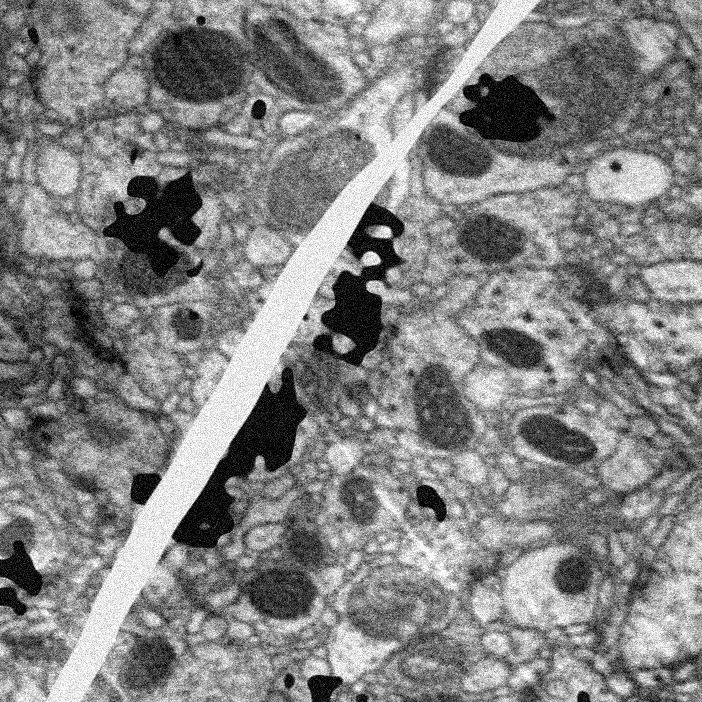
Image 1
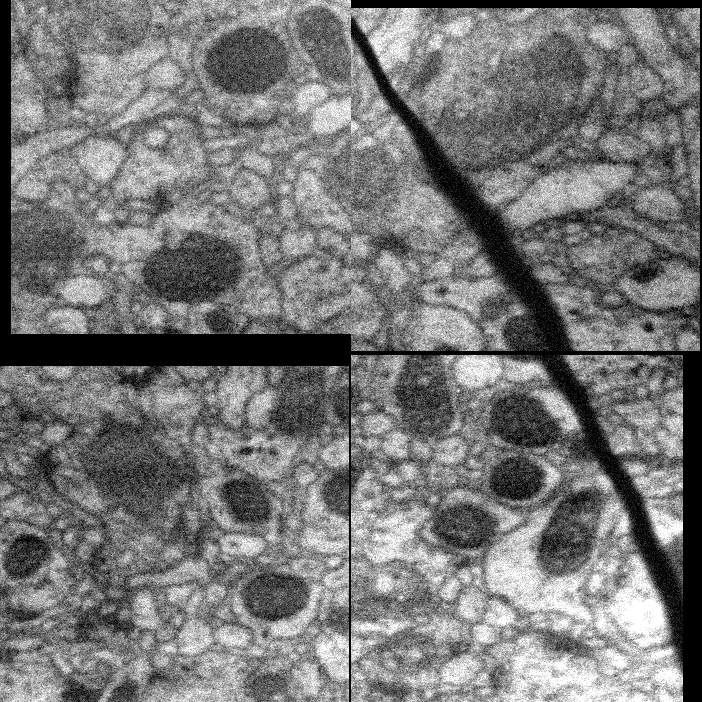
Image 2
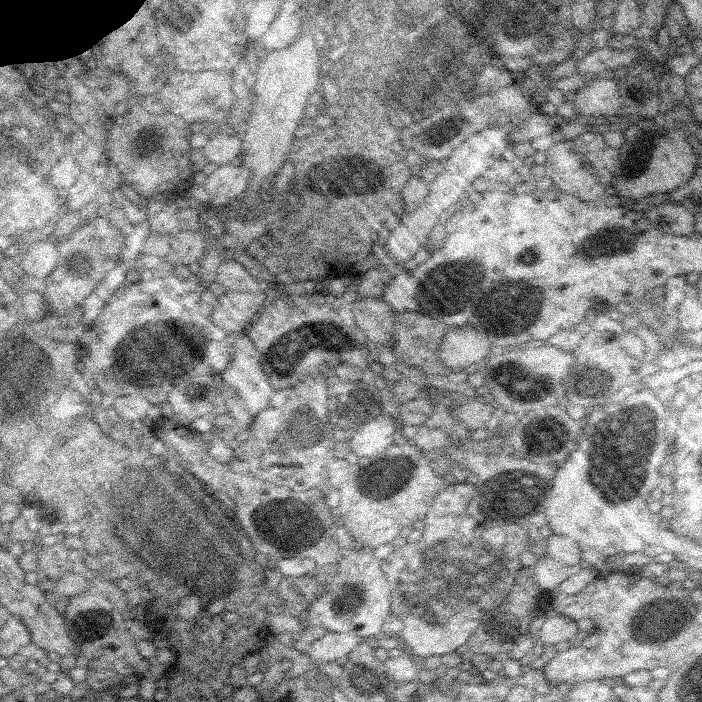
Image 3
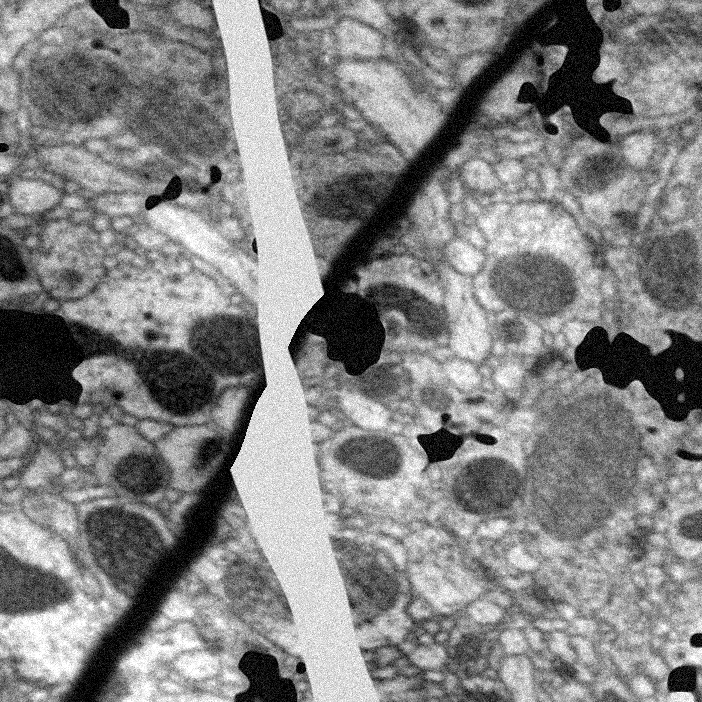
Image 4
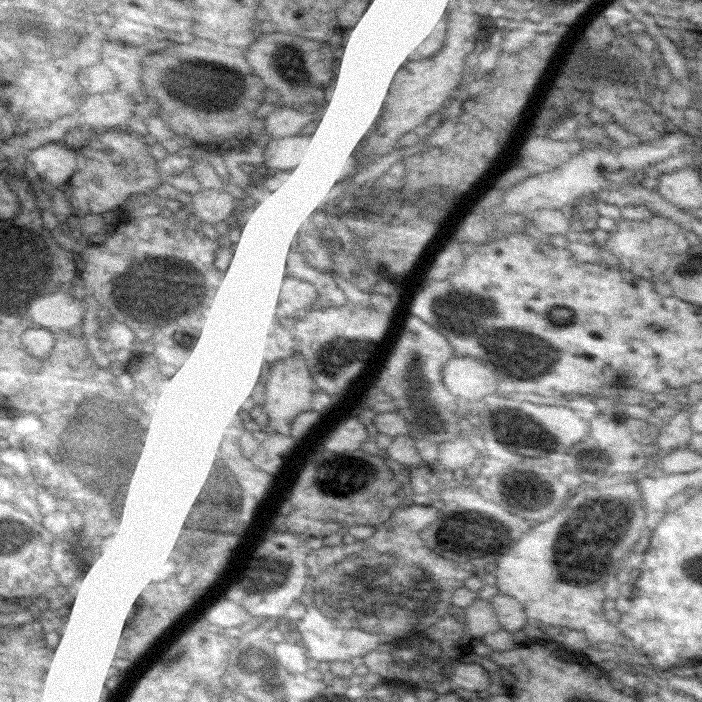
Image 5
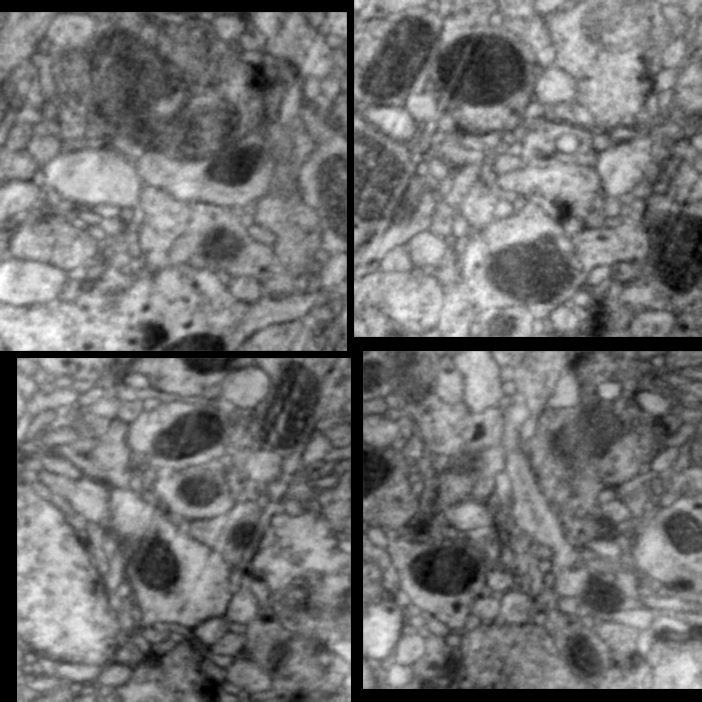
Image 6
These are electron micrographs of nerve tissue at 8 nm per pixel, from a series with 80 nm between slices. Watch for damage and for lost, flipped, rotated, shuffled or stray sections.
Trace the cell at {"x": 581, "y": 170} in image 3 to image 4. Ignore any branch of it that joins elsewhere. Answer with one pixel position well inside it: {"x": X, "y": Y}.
{"x": 71, "y": 263}

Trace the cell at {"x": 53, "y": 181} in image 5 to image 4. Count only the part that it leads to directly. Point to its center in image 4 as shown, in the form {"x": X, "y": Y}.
{"x": 639, "y": 150}

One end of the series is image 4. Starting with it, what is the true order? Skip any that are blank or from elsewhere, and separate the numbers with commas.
4, 3, 5, 2, 6, 1

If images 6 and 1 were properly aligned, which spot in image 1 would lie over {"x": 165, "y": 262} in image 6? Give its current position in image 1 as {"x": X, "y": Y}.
{"x": 545, "y": 259}

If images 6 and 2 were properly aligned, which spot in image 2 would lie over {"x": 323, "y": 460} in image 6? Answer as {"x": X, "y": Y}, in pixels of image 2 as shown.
{"x": 388, "y": 450}

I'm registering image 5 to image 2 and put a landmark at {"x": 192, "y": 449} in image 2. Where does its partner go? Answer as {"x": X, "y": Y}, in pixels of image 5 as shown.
{"x": 239, "y": 467}

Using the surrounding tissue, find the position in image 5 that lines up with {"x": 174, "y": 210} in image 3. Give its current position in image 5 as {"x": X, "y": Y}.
{"x": 213, "y": 161}

